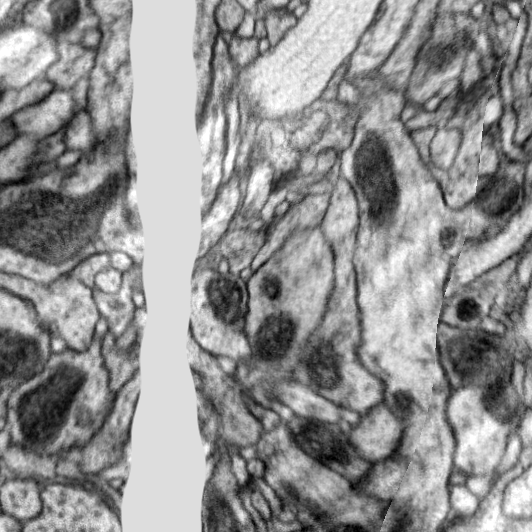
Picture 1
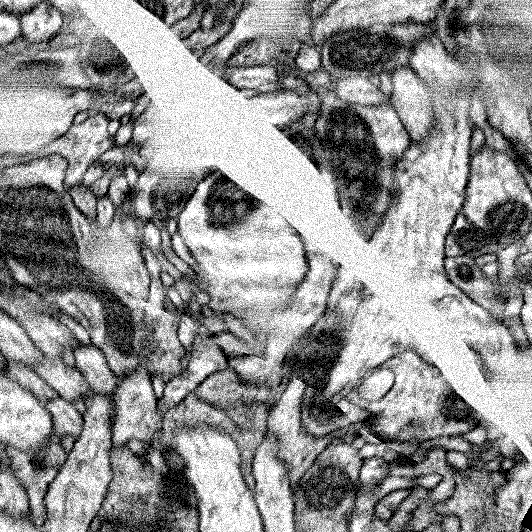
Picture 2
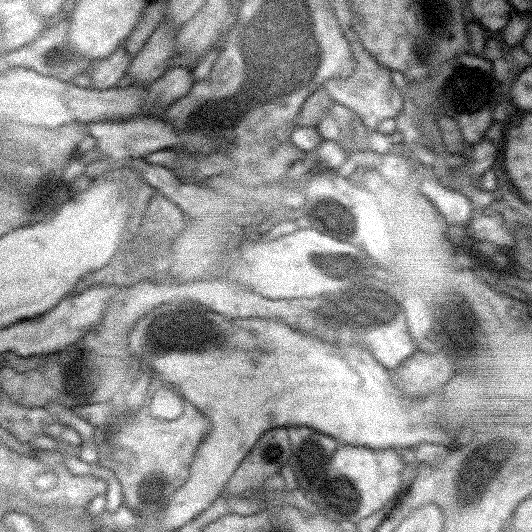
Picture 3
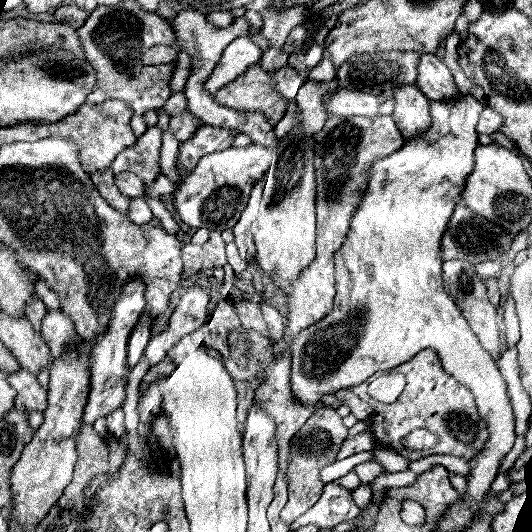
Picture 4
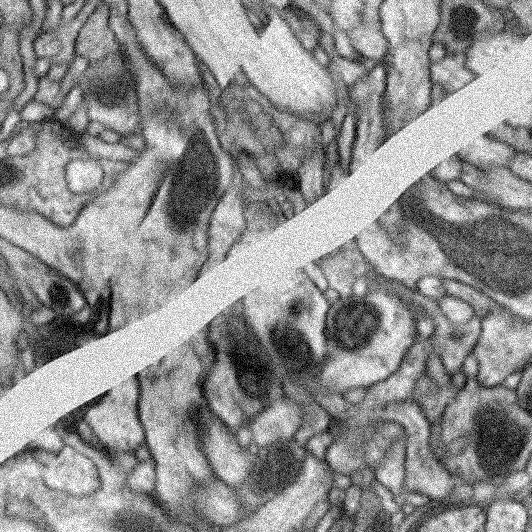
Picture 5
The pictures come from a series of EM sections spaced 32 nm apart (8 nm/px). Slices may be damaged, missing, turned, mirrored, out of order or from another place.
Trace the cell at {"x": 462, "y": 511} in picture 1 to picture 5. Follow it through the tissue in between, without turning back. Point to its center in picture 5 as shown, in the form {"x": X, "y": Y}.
{"x": 142, "y": 479}

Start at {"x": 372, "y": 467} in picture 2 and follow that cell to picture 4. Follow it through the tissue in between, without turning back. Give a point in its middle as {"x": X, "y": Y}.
{"x": 360, "y": 441}

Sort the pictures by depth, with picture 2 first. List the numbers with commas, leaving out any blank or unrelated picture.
2, 3, 4, 5, 1

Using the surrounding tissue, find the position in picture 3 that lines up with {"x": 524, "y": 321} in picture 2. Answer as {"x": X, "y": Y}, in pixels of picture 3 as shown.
{"x": 223, "y": 518}

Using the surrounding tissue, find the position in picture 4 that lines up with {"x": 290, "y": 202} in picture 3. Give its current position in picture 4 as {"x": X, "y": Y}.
{"x": 203, "y": 241}

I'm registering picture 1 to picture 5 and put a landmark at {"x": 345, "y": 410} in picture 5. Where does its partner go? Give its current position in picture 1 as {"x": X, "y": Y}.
{"x": 234, "y": 381}

